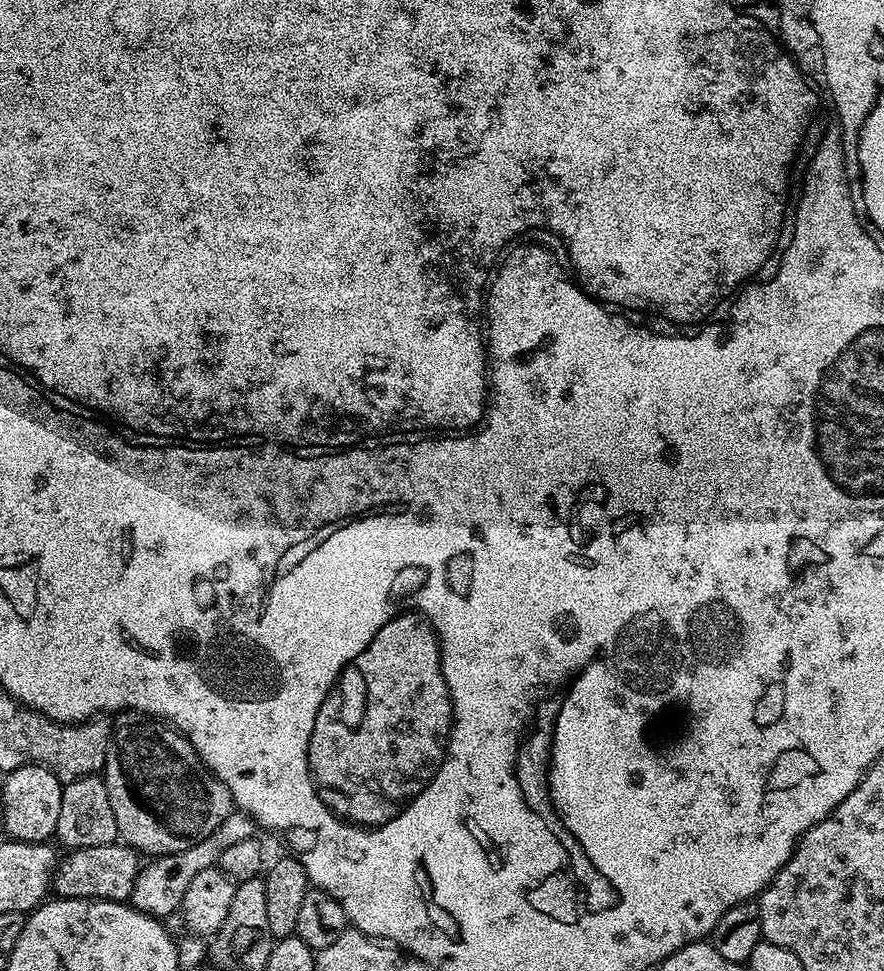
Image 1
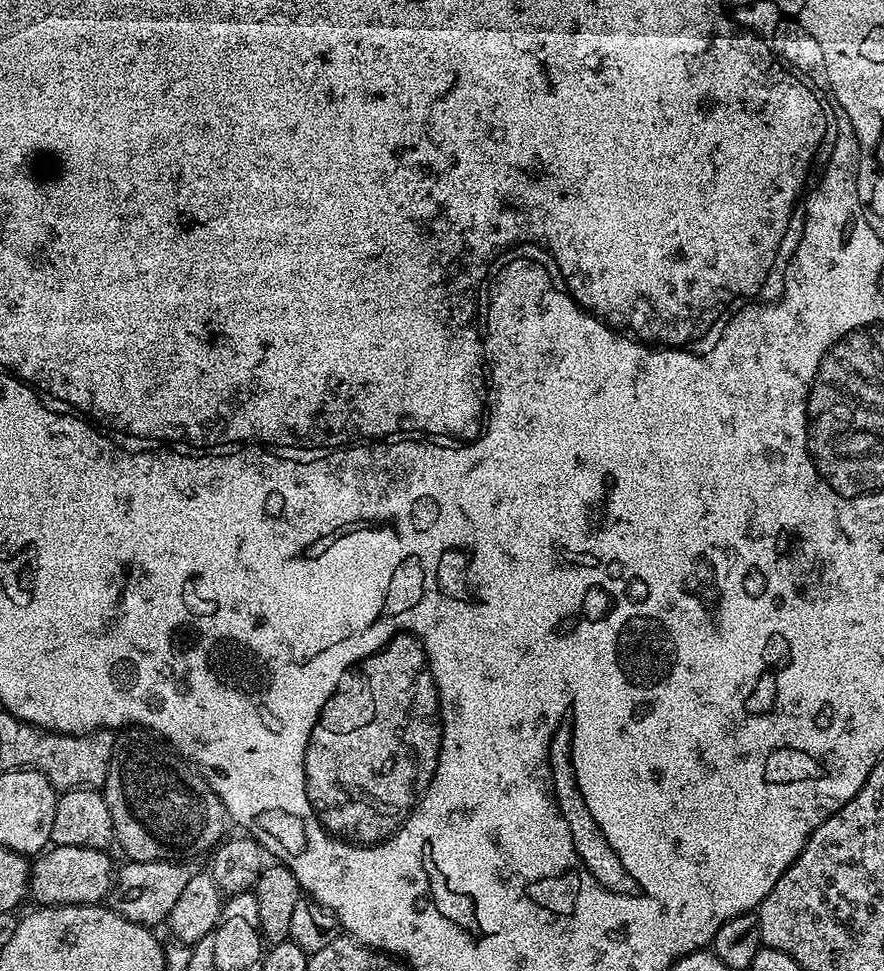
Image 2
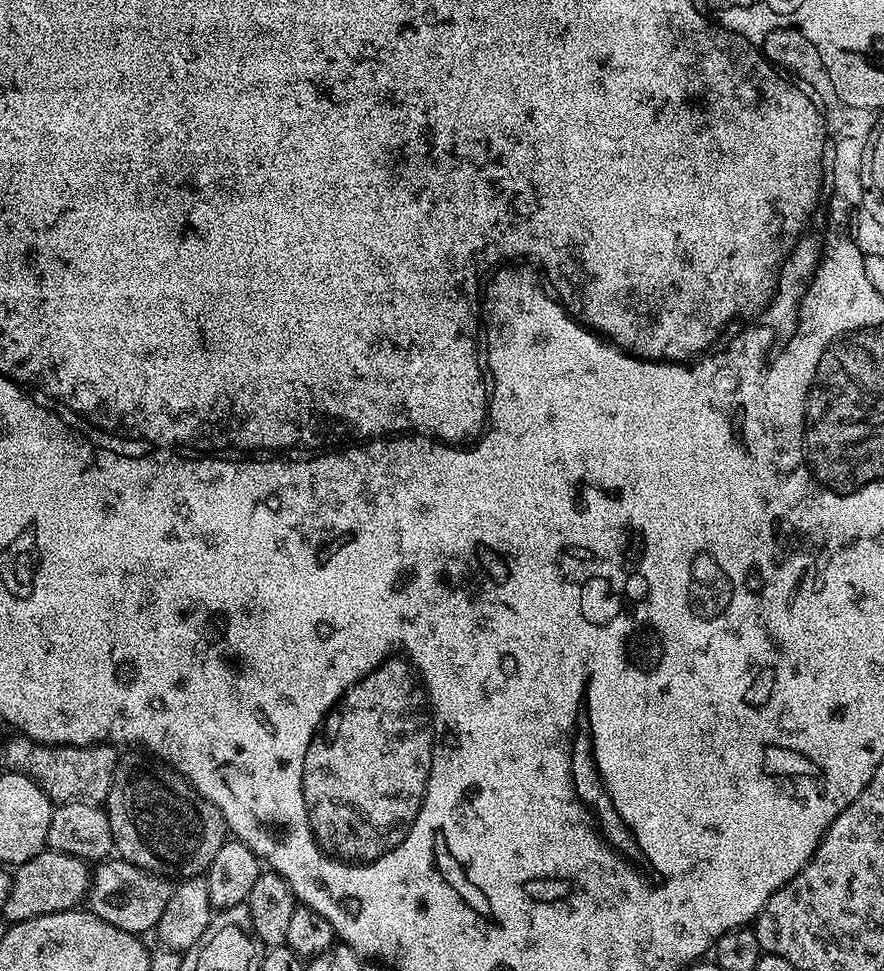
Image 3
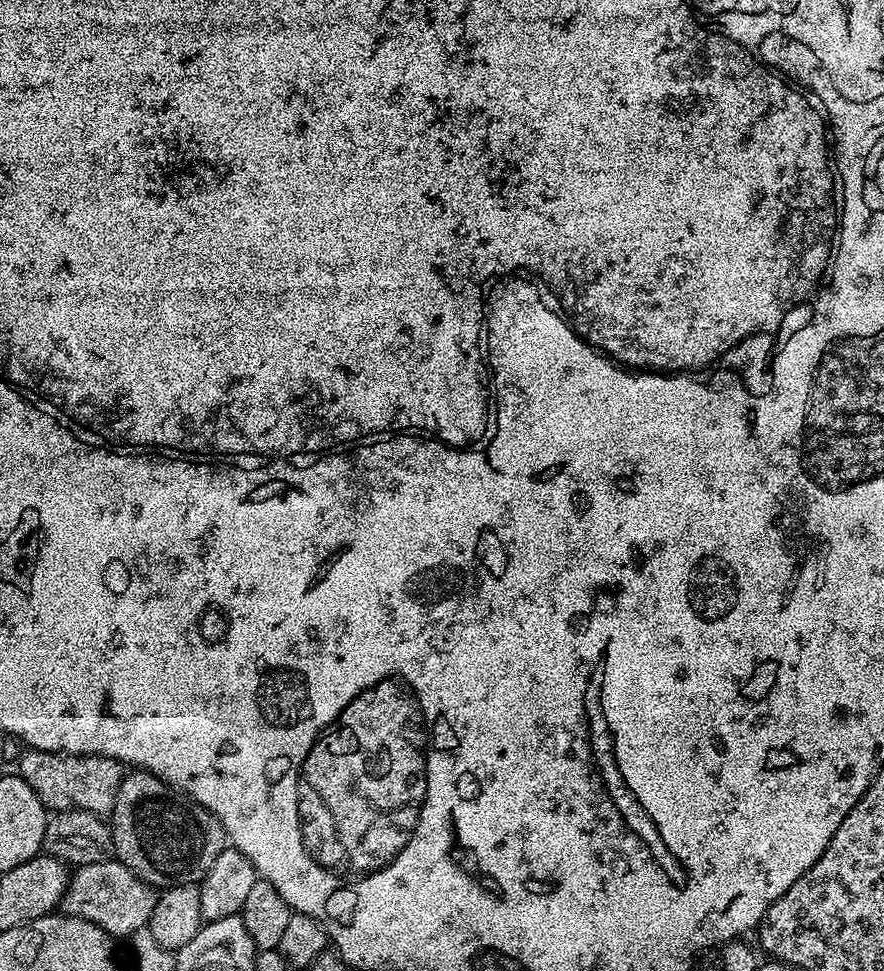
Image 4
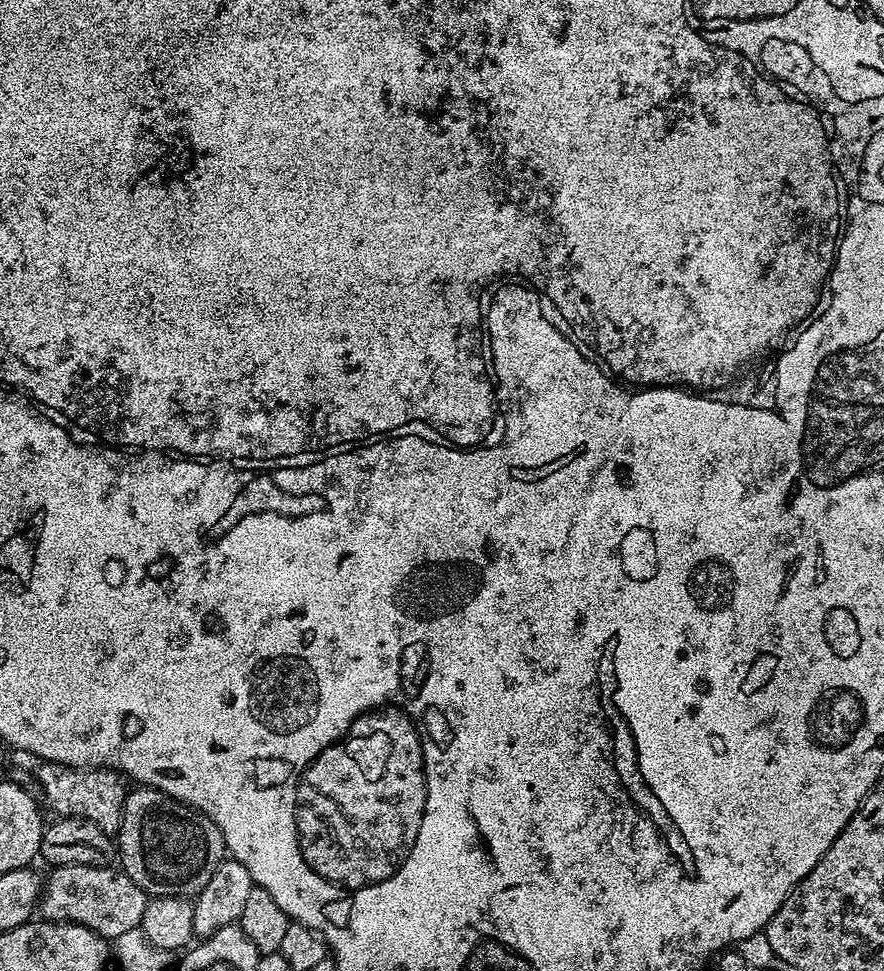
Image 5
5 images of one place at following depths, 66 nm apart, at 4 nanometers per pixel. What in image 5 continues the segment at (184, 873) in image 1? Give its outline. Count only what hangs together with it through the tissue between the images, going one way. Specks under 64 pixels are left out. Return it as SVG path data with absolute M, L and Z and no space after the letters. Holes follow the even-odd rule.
M62 866L53 867L49 872L52 873L43 881L38 905L43 919L56 924L81 924L105 938L115 938L126 934L126 930L139 928L150 897L124 871L115 867Z

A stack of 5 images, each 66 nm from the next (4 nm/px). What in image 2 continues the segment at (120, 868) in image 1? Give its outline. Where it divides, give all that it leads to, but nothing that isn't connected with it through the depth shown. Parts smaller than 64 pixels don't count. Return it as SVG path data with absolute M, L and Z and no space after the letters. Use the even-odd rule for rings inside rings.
M86 846L49 847L31 861L28 891L40 906L56 908L59 904L98 904L112 891L114 867L107 851Z

